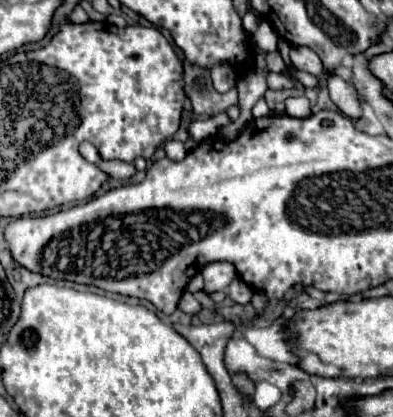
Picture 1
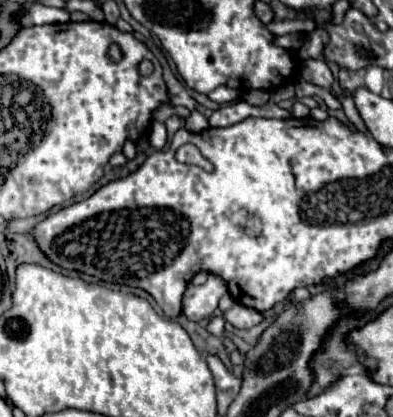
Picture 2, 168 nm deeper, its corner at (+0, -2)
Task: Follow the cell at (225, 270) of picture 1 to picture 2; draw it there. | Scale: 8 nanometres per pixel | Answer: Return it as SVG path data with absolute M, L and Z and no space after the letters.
M209 274L207 282L201 286L189 284L183 296L183 314L195 322L213 316L217 302L225 292L227 284L223 278L219 278L219 274Z

